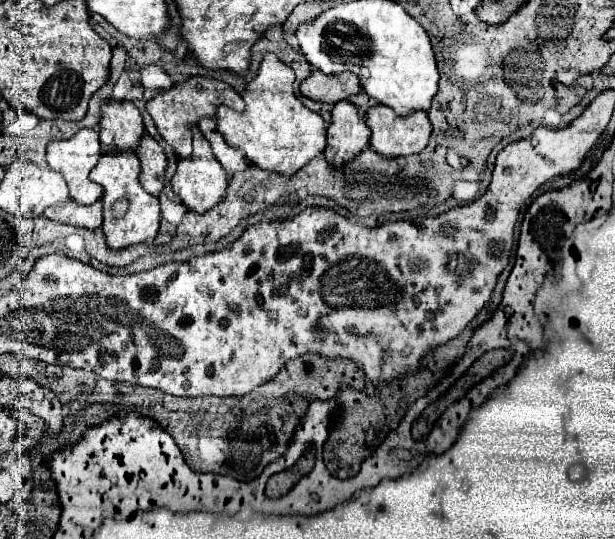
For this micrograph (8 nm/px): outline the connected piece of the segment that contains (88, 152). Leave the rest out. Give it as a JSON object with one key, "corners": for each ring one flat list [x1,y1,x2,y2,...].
{"corners":[[83,128,79,130,75,136,67,138,67,140,59,140,59,142,51,142,47,146,47,162,49,168,55,172,61,172,67,180,67,186,71,190,71,198,83,206,89,206,97,200,101,200,101,186,97,186,95,182,89,180,89,172,93,170,93,166,99,162,101,156,101,146,99,146,99,128]]}

